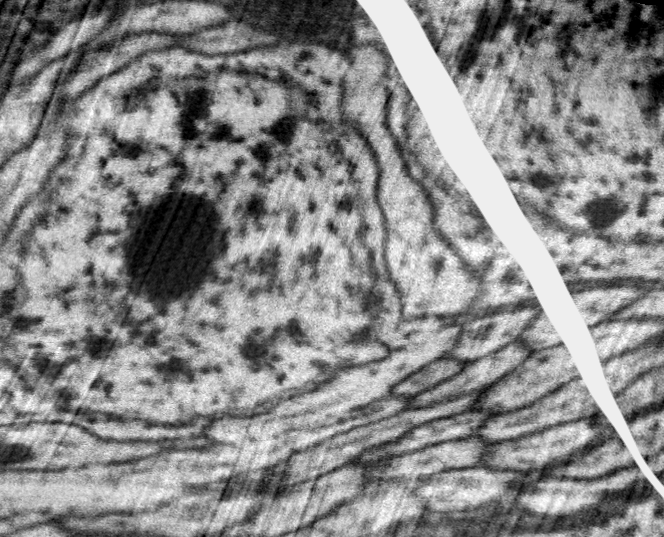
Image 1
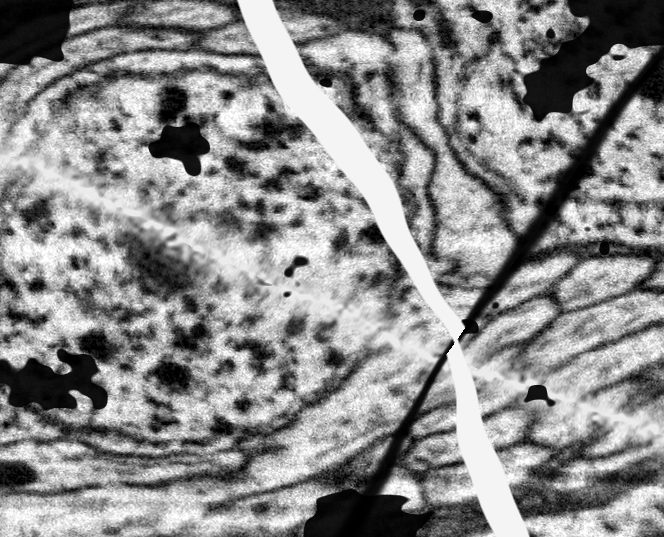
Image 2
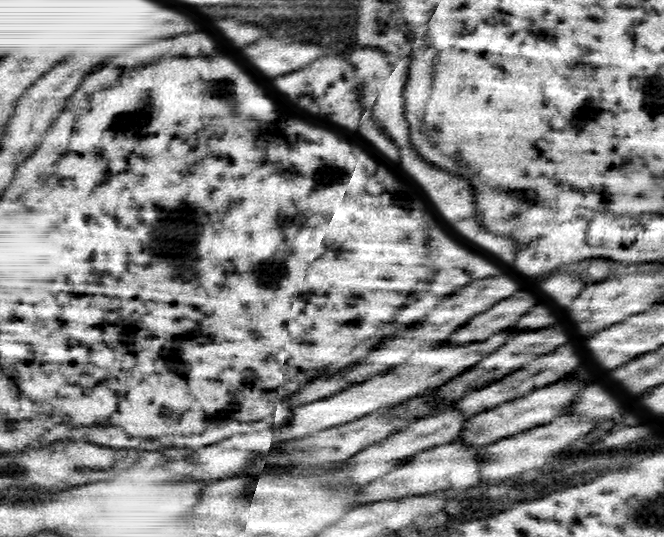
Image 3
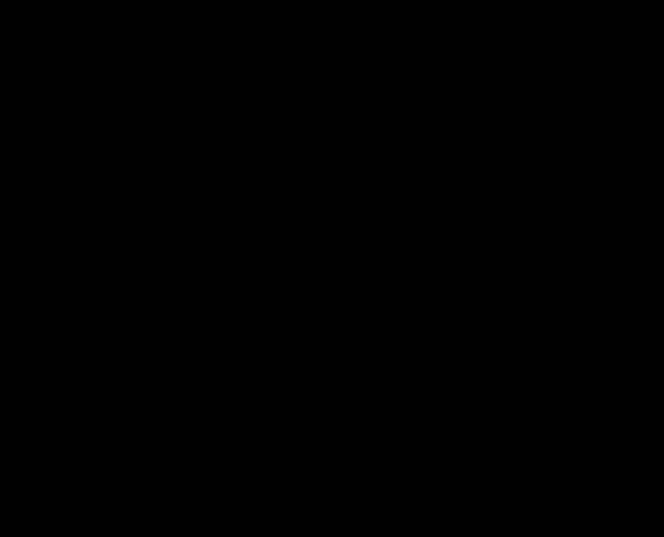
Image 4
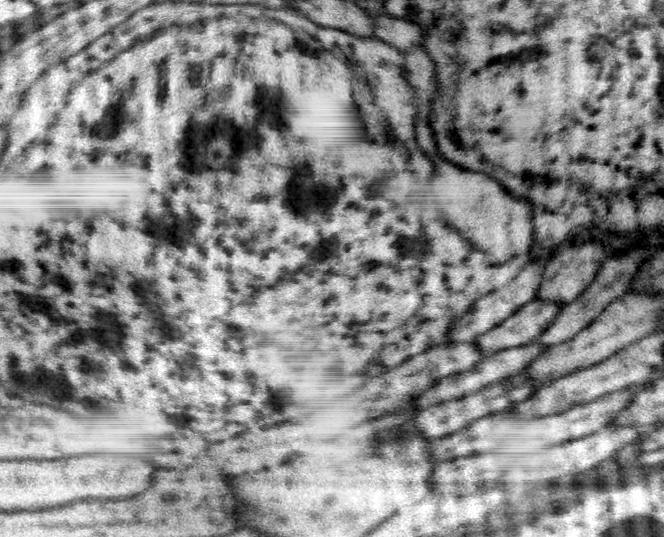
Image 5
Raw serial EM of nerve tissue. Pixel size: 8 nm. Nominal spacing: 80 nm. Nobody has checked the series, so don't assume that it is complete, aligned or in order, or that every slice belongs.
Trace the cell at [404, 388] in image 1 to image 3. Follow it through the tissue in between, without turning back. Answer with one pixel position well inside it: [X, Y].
[501, 317]

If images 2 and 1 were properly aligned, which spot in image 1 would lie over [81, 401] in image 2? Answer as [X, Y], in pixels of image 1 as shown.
[77, 391]

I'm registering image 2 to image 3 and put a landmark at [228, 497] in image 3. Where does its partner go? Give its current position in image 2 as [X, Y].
[247, 510]

